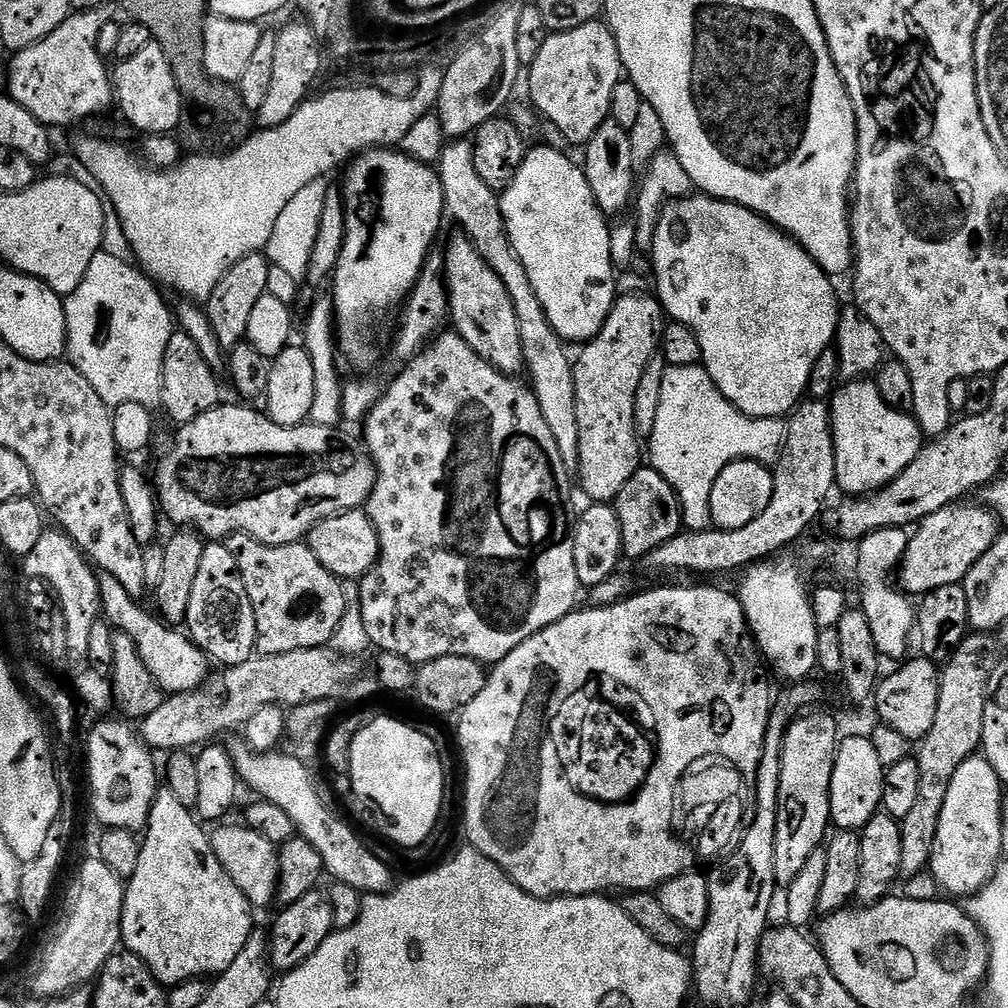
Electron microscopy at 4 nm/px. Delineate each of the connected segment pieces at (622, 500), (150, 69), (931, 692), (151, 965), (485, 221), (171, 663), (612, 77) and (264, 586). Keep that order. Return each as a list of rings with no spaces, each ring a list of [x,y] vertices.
[[[651,466],[640,467],[634,478],[622,486],[614,507],[618,514],[618,526],[622,526],[622,546],[627,559],[643,561],[644,557],[658,550],[662,542],[670,542],[670,538],[682,531],[684,519],[674,486],[670,486],[670,482],[666,482],[666,478],[662,478],[662,474]]]
[[[158,43],[146,46],[146,50],[134,58],[119,61],[114,68],[115,99],[124,116],[143,134],[172,134],[184,116],[186,101],[174,78],[174,70]]]
[[[908,658],[899,665],[897,672],[892,672],[881,679],[874,697],[876,712],[881,716],[883,727],[898,730],[898,734],[905,736],[910,742],[919,742],[924,739],[930,726],[934,726],[934,714],[938,714],[938,690],[940,689],[941,669],[931,660],[923,658]]]
[[[157,791],[148,826],[142,833],[138,870],[126,880],[120,939],[123,947],[142,958],[153,976],[165,986],[219,976],[236,961],[238,954],[242,954],[254,931],[252,903],[238,886],[234,886],[234,878],[226,874],[222,862],[218,862],[214,854],[209,833],[204,833],[200,827],[201,821],[184,808],[172,792]]]
[[[456,138],[445,143],[444,153],[438,161],[438,175],[444,191],[444,206],[449,217],[452,216],[461,224],[463,233],[471,237],[476,249],[486,258],[488,265],[500,278],[510,293],[510,302],[514,302],[514,314],[518,314],[518,334],[522,338],[522,354],[526,374],[529,375],[532,393],[542,406],[542,416],[554,433],[558,442],[558,450],[562,450],[562,462],[570,470],[579,469],[578,458],[578,410],[576,409],[576,391],[574,390],[574,374],[572,373],[573,357],[568,357],[565,341],[550,326],[546,318],[546,310],[542,310],[542,302],[538,302],[538,294],[534,294],[534,286],[530,286],[530,274],[526,274],[526,266],[518,258],[508,236],[508,227],[500,209],[500,196],[478,174],[475,165],[475,147],[468,138]]]
[[[105,574],[100,576],[100,603],[103,619],[115,631],[130,634],[134,646],[138,646],[142,662],[146,662],[146,670],[150,670],[150,674],[165,693],[194,692],[209,679],[210,661],[204,651],[183,631],[165,624],[155,611],[147,612],[137,597],[126,594],[126,589],[122,582],[118,582],[118,578]]]
[[[591,20],[574,30],[548,35],[538,58],[527,65],[526,84],[530,101],[549,125],[553,124],[572,144],[583,146],[594,130],[610,118],[610,97],[622,79],[618,42],[607,23]]]
[[[244,532],[227,537],[226,543],[238,562],[242,582],[246,582],[250,606],[254,606],[259,655],[290,654],[294,650],[322,648],[333,643],[346,610],[344,586],[341,577],[330,574],[314,558],[307,543],[270,546]]]

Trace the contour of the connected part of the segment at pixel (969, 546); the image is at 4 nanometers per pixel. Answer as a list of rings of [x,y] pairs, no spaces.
[[[968,503],[948,504],[938,514],[930,514],[930,518],[915,525],[898,569],[899,587],[909,596],[922,598],[930,590],[938,590],[938,586],[963,584],[974,562],[994,546],[1002,531],[1000,521],[983,503]]]

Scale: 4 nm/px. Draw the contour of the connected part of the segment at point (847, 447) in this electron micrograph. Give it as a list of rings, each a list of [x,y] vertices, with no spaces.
[[[871,379],[853,380],[837,387],[830,397],[830,407],[836,455],[836,488],[844,491],[845,497],[867,496],[884,488],[894,478],[898,478],[898,474],[902,474],[902,470],[906,470],[910,462],[914,462],[926,443],[926,437],[921,432],[916,417],[907,411],[890,407],[886,398],[882,398],[880,387]]]

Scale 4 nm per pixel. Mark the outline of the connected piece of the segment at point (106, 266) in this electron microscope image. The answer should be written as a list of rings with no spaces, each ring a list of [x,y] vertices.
[[[102,250],[96,255],[78,290],[74,290],[74,294],[64,301],[68,315],[66,356],[80,371],[82,378],[86,378],[86,382],[98,390],[98,398],[102,398],[102,402],[109,406],[138,402],[155,409],[162,401],[162,366],[166,346],[174,331],[174,312],[160,297],[161,289],[135,263],[127,264],[122,257],[108,251]]]

